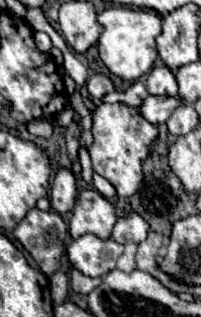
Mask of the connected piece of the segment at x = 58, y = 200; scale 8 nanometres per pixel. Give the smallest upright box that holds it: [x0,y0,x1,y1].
[51,170,77,214]

